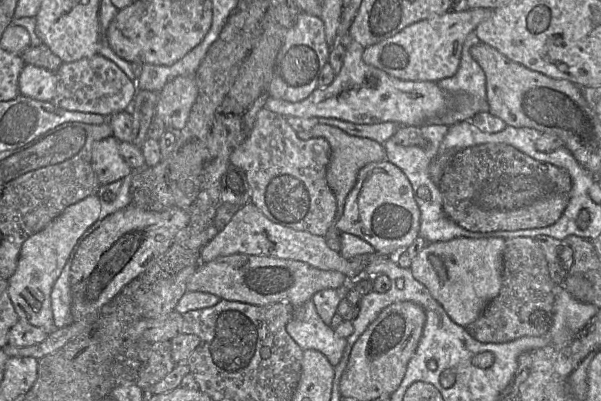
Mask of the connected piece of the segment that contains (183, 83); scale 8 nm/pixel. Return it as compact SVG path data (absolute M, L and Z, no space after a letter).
M178 76L158 92L155 117L160 118L167 129L180 131L186 124L198 89L194 76Z

